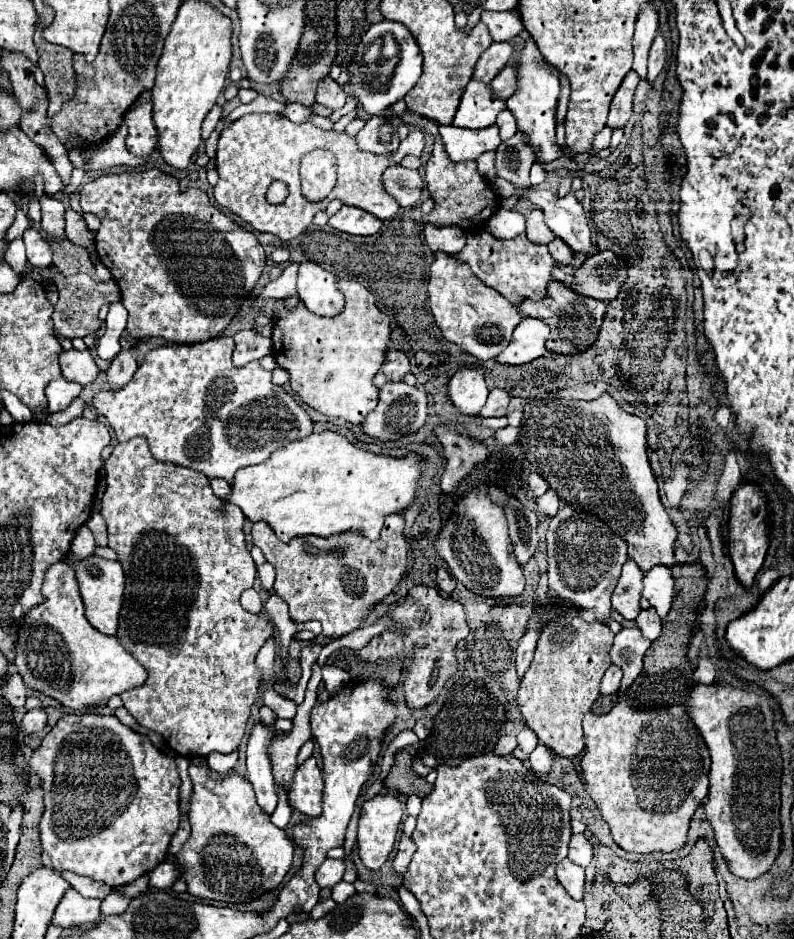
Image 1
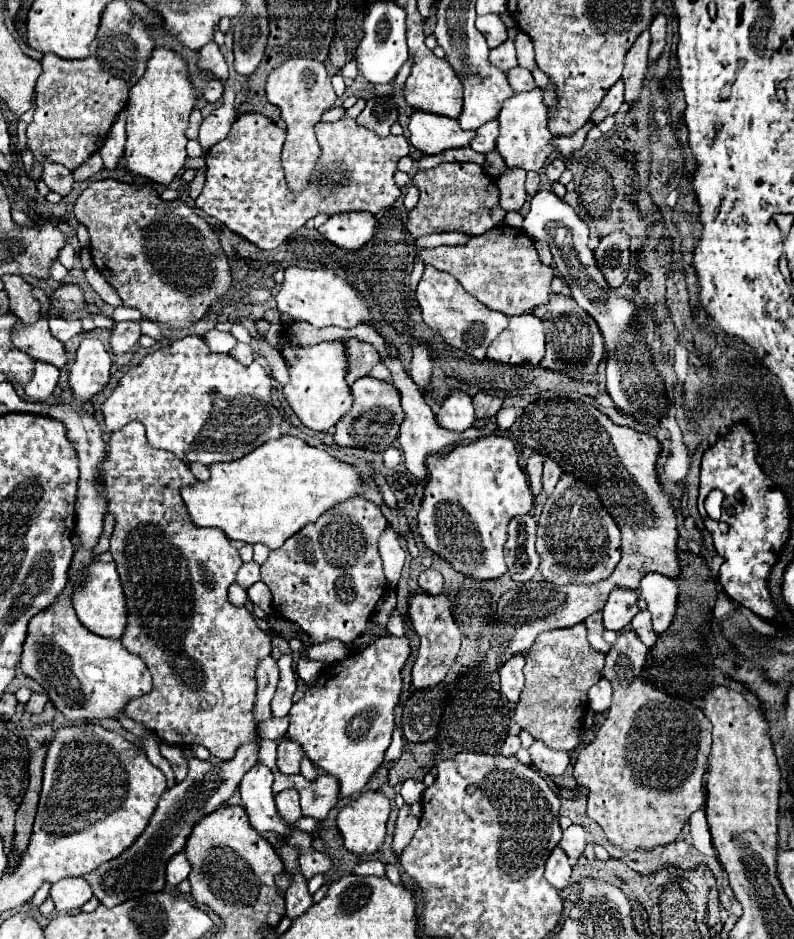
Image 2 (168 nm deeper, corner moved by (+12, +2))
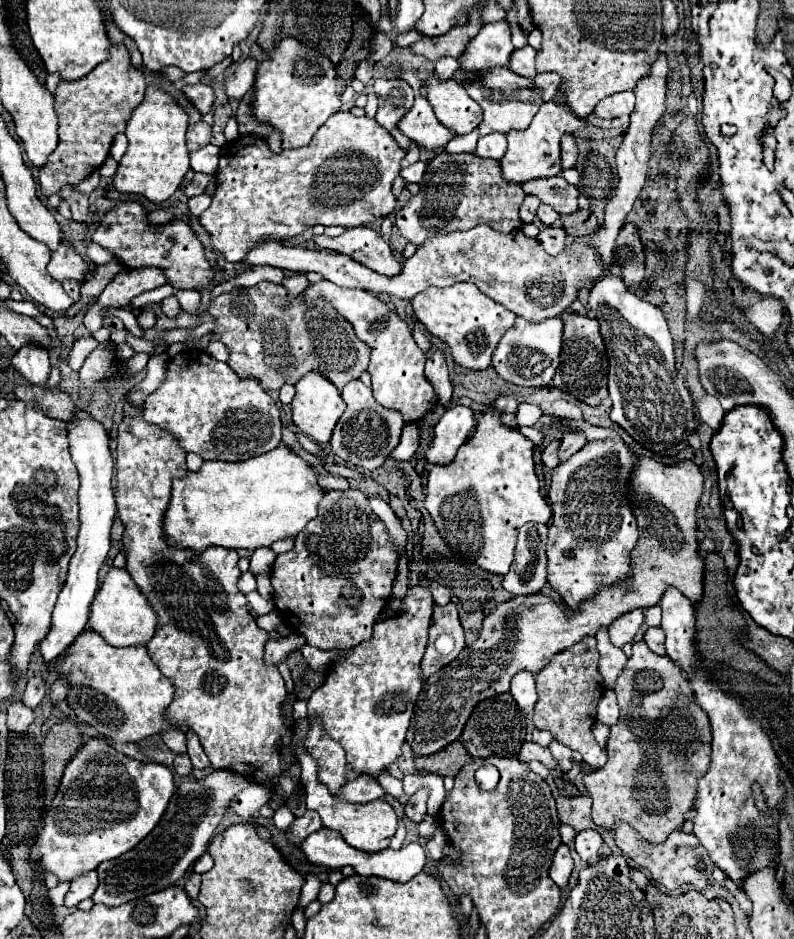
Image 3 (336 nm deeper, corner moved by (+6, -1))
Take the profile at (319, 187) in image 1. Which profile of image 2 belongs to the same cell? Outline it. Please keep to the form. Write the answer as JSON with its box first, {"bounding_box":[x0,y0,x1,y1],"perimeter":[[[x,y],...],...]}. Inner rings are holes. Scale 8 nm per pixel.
{"bounding_box":[267,59,337,191],"perimeter":[[[289,59],[279,69],[271,71],[267,79],[267,99],[281,107],[281,117],[287,123],[287,139],[283,145],[283,169],[287,185],[293,191],[301,191],[309,187],[309,181],[313,177],[315,165],[321,157],[321,145],[317,145],[313,125],[319,123],[325,109],[331,109],[337,95],[331,87],[329,75],[325,71],[325,65],[313,59]]]}

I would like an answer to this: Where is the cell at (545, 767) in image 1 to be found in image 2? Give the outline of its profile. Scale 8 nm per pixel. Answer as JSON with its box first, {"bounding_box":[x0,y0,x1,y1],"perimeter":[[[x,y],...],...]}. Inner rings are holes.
{"bounding_box":[529,741,569,777],"perimeter":[[[535,741],[529,747],[529,755],[531,755],[533,767],[551,777],[561,775],[569,765],[569,755],[565,751],[551,751],[541,741]]]}

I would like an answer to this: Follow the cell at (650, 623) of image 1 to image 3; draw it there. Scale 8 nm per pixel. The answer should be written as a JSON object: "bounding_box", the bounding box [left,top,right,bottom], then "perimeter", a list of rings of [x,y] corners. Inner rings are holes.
{"bounding_box":[645,628,665,654],"perimeter":[[[649,628],[647,632],[645,632],[645,644],[655,652],[655,654],[665,654],[665,646],[663,646],[663,640],[665,640],[665,636],[663,636],[663,630],[661,628]]]}

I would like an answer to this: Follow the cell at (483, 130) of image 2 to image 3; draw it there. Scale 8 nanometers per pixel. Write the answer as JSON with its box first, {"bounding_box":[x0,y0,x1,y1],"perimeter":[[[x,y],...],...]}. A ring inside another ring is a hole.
{"bounding_box":[475,132,507,160],"perimeter":[[[499,132],[481,136],[475,150],[479,158],[491,158],[491,160],[501,160],[505,152],[507,152],[507,138],[505,134],[499,134]]]}

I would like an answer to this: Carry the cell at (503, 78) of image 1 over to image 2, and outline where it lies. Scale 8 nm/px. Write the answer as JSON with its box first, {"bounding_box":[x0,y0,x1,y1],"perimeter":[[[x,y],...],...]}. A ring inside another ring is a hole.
{"bounding_box":[507,67,535,93],"perimeter":[[[515,67],[515,69],[509,69],[507,71],[507,81],[509,85],[519,93],[519,91],[529,91],[535,87],[535,81],[533,81],[533,75],[531,71],[523,69],[523,67]]]}

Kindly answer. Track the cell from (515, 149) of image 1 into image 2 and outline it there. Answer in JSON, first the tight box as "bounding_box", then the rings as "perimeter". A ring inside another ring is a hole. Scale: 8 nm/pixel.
{"bounding_box":[497,169,527,211],"perimeter":[[[505,169],[505,173],[497,177],[497,187],[499,187],[499,205],[505,211],[517,211],[523,207],[527,199],[523,169]]]}

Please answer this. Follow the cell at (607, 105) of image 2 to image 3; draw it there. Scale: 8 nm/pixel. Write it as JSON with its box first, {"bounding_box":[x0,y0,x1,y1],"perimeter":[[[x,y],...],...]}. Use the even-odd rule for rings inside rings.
{"bounding_box":[595,92,635,118],"perimeter":[[[619,92],[603,98],[595,106],[595,114],[599,118],[621,118],[621,116],[629,116],[633,112],[633,106],[635,106],[635,94]]]}

